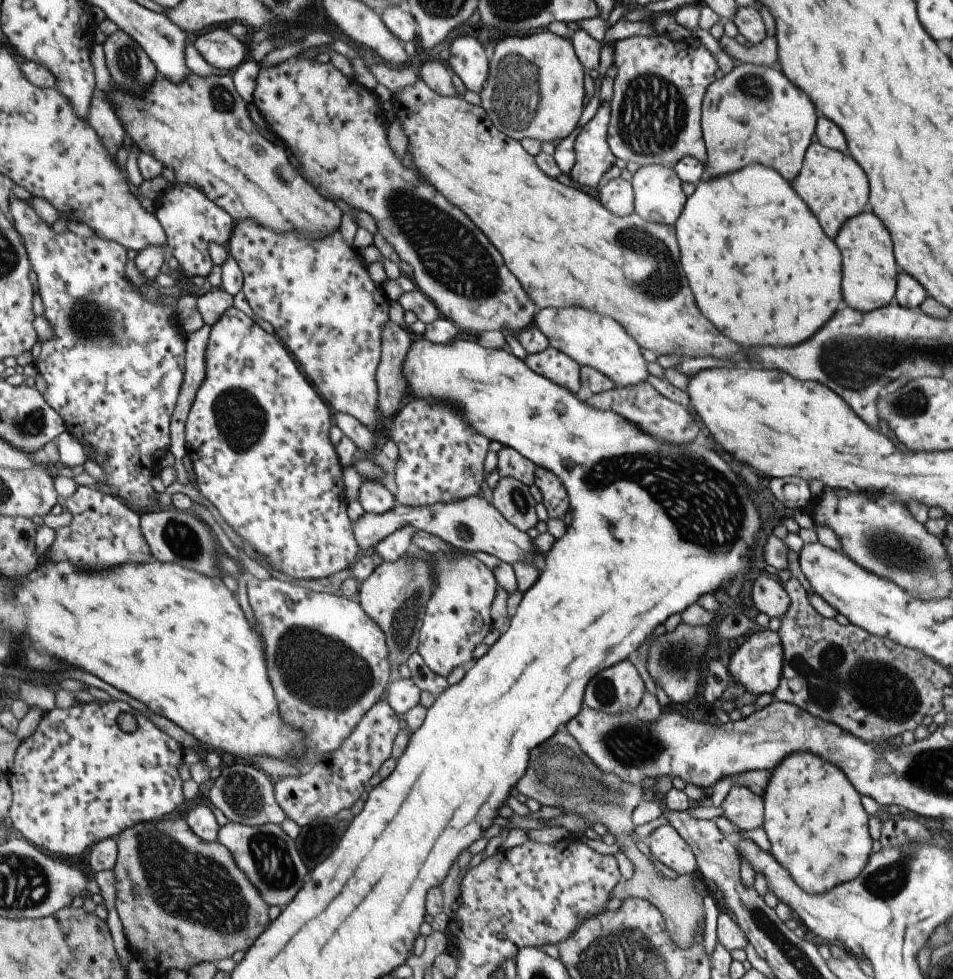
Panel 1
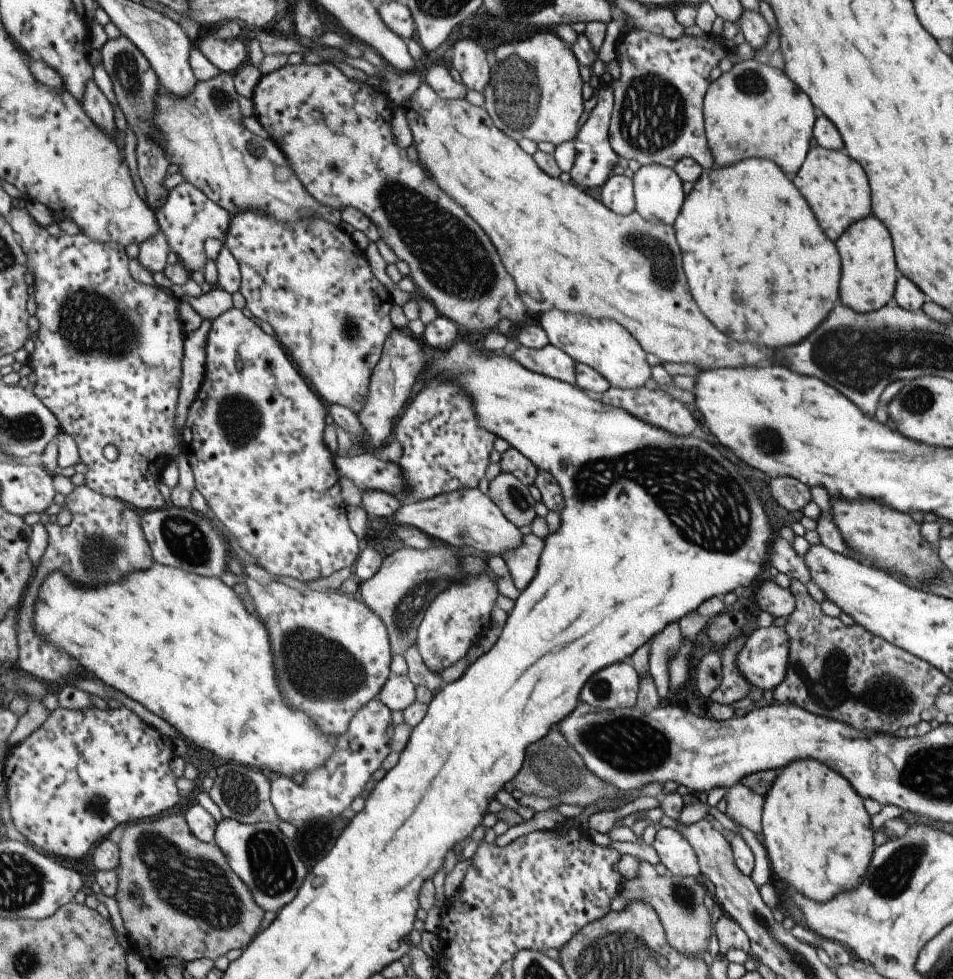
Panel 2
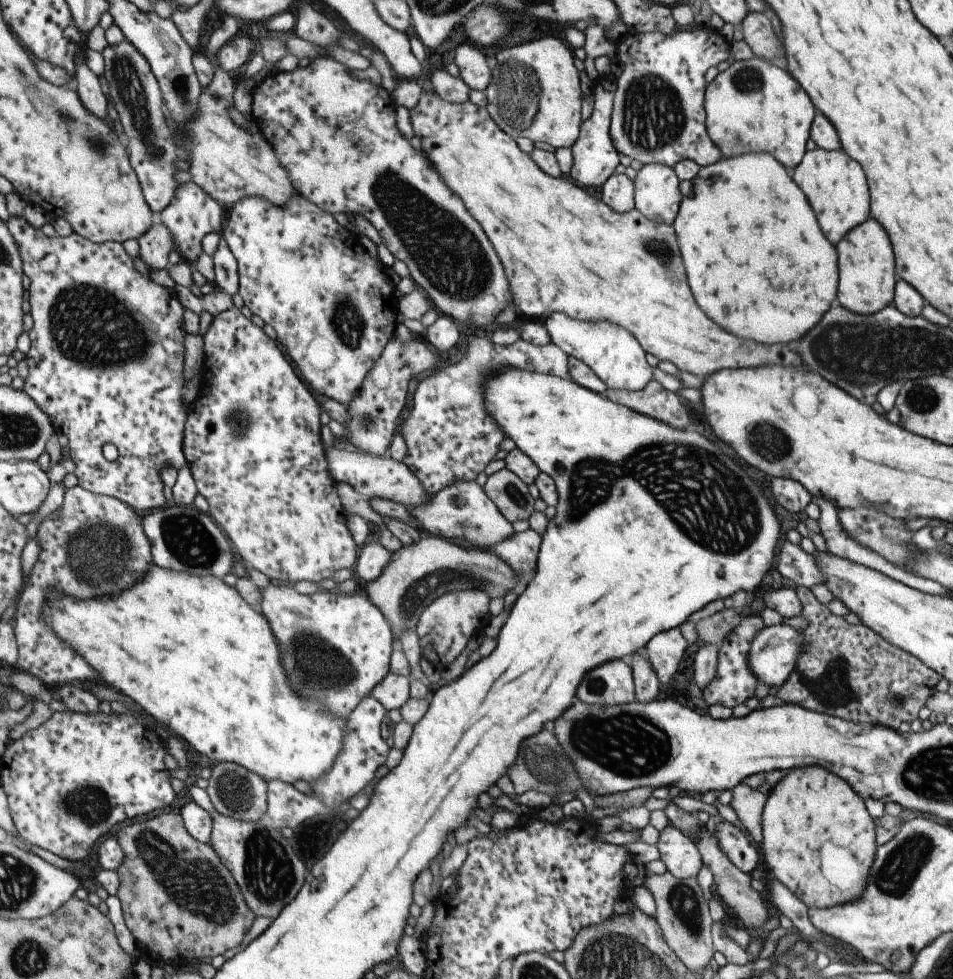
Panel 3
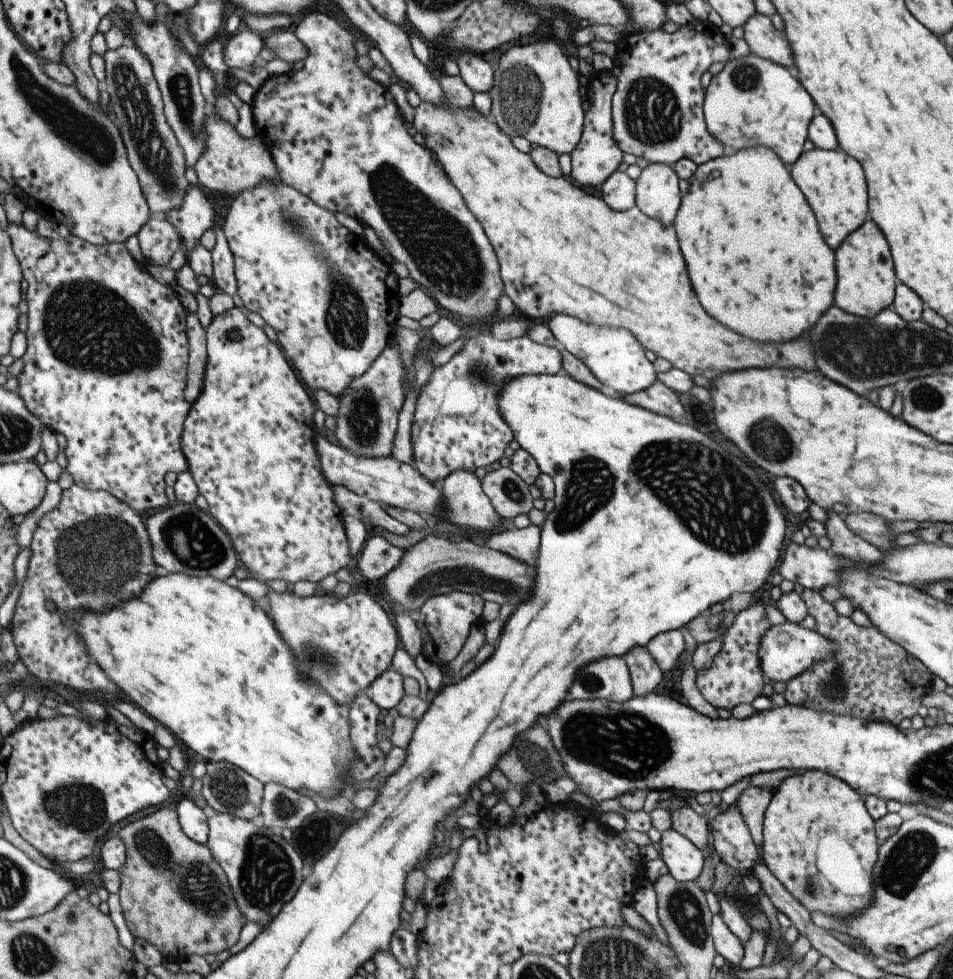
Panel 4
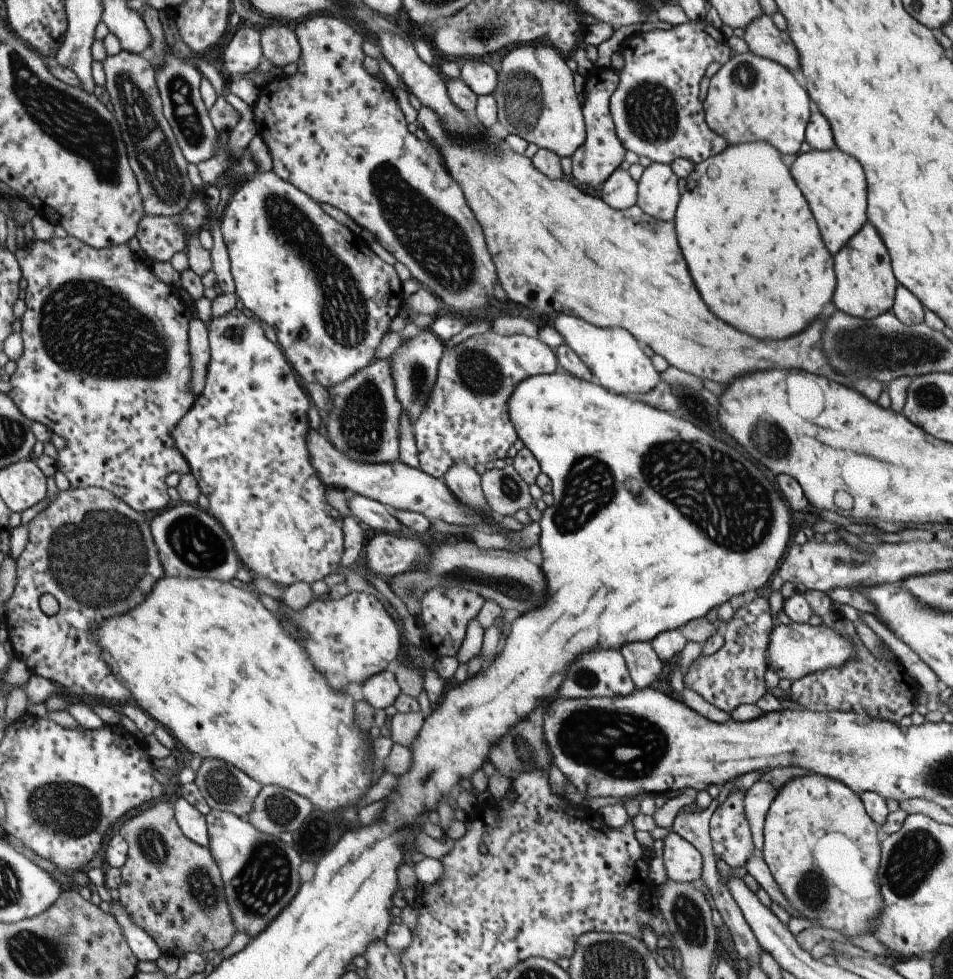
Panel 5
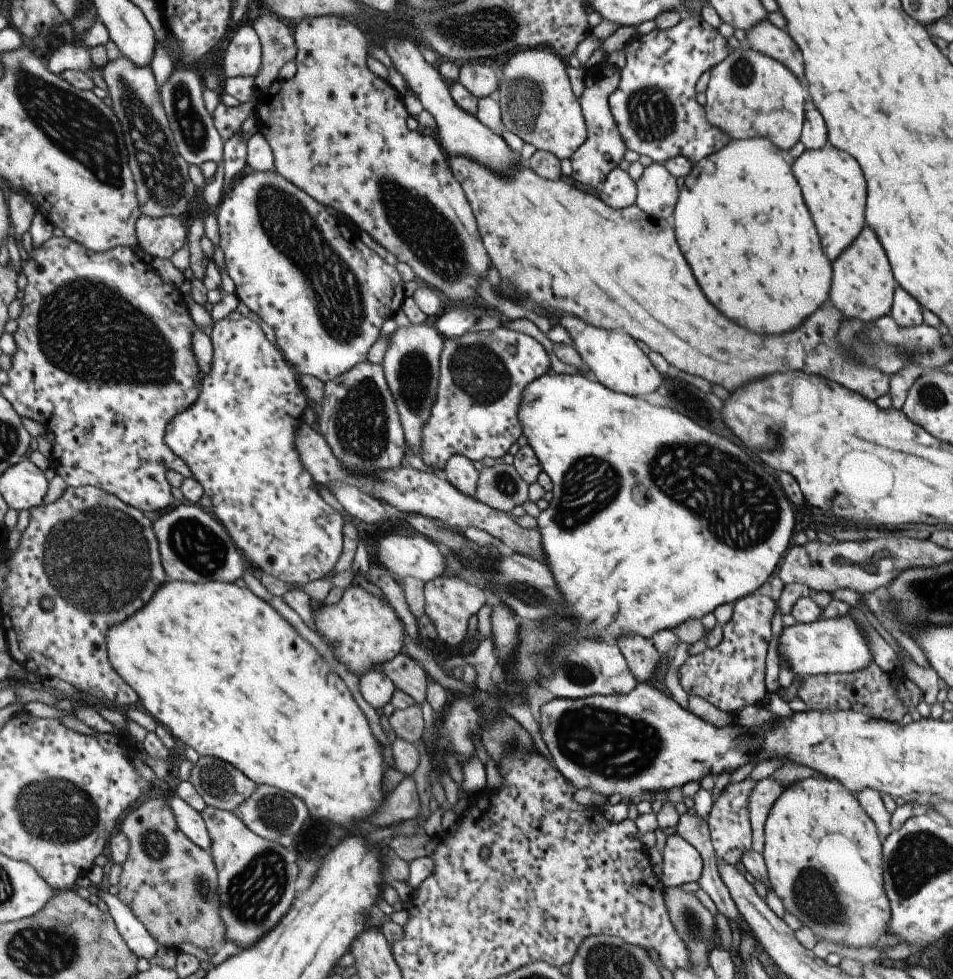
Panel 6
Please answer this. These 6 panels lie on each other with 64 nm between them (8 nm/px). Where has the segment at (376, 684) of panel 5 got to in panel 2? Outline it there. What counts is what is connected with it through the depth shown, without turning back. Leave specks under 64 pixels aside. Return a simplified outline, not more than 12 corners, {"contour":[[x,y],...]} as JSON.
{"contour":[[391,674],[375,699],[392,711],[415,700],[406,676]]}

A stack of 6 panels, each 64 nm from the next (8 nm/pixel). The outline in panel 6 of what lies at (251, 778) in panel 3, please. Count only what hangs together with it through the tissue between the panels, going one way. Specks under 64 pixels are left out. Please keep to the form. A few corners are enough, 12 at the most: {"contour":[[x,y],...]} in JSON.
{"contour":[[209,755],[187,781],[205,805],[233,813],[256,788]]}

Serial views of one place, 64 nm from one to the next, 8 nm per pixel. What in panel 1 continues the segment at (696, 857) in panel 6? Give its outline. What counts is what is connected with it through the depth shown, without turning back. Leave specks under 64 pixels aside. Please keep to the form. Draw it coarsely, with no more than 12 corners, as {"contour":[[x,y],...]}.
{"contour":[[669,825],[644,850],[678,875],[696,876],[695,857]]}

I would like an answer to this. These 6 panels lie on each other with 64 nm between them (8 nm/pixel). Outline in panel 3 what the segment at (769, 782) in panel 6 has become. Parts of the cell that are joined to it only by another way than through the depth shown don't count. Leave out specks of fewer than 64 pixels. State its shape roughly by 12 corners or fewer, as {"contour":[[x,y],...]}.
{"contour":[[741,782],[729,806],[760,845],[760,816],[767,795]]}

